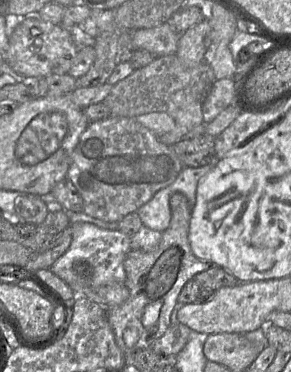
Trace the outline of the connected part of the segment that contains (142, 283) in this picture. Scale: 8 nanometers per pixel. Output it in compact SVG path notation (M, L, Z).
M175 192L170 197L170 208L170 225L162 232L158 246L150 251L130 250L124 259L128 299L119 306L105 308L116 344L124 356L152 349L152 344L172 325L171 315L184 285L211 266L209 262L197 258L191 250L188 234L193 207L187 197Z

